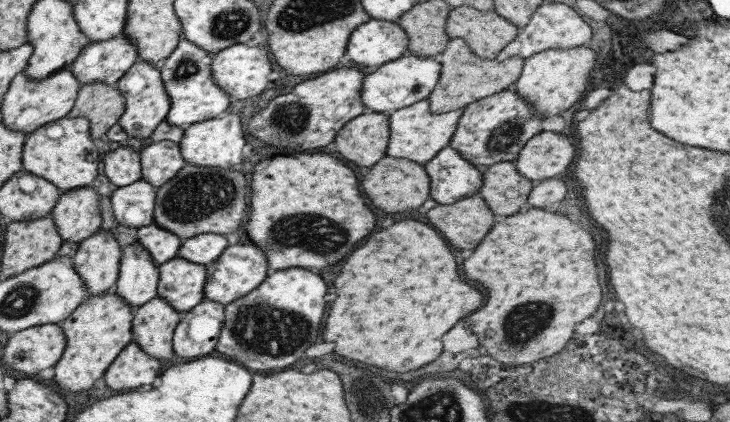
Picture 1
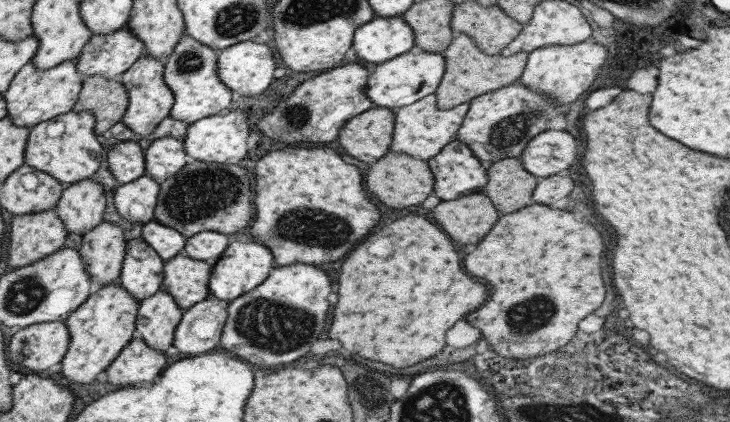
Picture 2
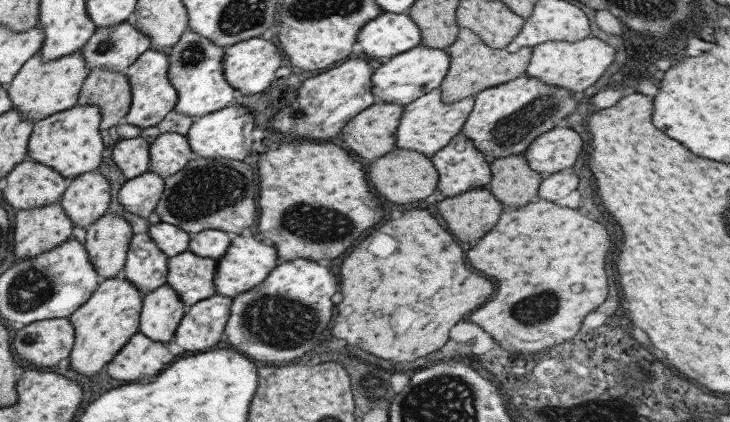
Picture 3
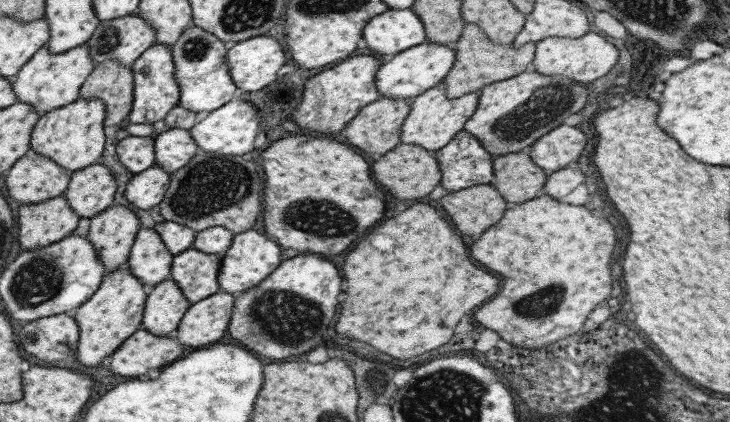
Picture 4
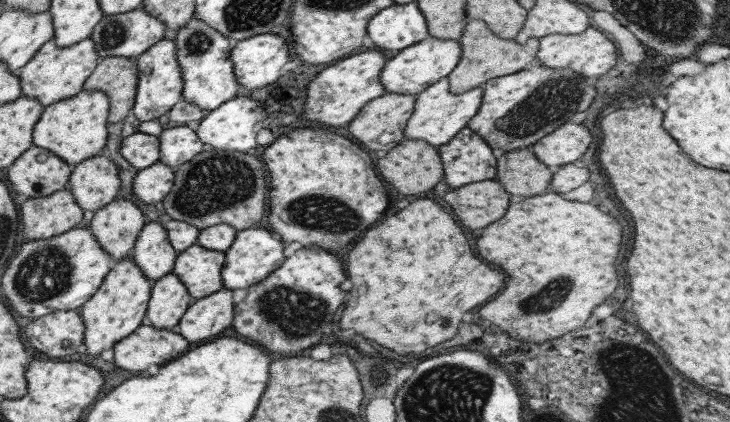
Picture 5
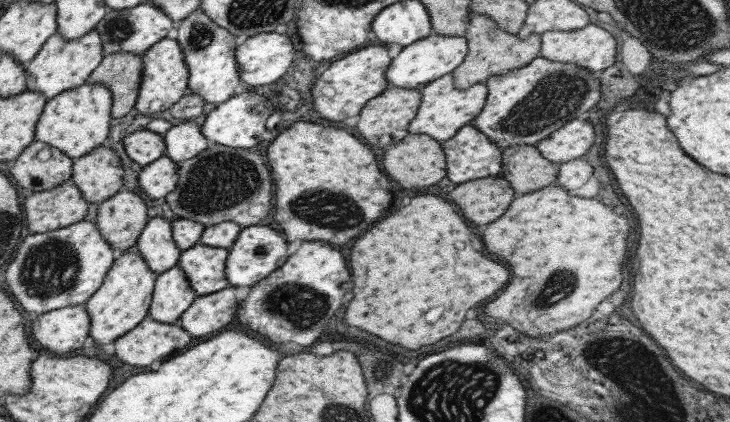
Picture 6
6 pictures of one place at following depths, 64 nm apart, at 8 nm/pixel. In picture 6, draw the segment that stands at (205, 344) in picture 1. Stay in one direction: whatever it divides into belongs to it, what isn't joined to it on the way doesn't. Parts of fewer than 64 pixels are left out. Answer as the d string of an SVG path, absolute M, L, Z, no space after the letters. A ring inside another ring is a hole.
M229 286L196 296L195 300L180 314L177 324L193 338L207 336L229 324L236 314L237 306L235 289Z

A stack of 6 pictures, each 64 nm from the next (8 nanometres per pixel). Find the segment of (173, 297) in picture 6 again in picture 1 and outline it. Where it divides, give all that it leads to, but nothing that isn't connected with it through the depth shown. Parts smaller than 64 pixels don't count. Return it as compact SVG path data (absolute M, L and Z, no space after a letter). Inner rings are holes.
M157 296L133 309L133 313L131 340L147 355L161 362L173 362L172 332L181 320L181 313Z

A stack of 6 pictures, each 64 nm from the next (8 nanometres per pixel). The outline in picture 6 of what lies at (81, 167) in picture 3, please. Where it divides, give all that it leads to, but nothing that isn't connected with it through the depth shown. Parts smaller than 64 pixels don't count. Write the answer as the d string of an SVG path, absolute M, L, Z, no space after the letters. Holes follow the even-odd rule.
M83 82L47 99L35 126L35 139L63 151L72 160L81 158L108 139L112 99L109 89L101 83Z

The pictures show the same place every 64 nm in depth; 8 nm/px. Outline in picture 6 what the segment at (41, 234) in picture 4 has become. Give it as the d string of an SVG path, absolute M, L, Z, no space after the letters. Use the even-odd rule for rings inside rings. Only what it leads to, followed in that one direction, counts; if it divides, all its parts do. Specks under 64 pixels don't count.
M70 180L52 189L33 192L23 200L23 216L29 234L52 232L83 219L89 203Z

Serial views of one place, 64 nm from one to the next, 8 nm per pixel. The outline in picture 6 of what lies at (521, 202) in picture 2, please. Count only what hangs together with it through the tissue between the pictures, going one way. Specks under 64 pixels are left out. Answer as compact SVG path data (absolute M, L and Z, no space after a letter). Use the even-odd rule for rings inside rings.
M535 145L503 147L498 176L511 185L515 194L525 194L555 183L558 164L547 161Z

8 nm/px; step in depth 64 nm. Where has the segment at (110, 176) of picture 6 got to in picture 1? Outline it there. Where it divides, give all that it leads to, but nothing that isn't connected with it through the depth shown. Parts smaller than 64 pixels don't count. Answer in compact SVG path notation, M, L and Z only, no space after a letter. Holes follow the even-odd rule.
M89 185L69 189L60 193L50 215L61 242L79 244L100 228L99 195Z

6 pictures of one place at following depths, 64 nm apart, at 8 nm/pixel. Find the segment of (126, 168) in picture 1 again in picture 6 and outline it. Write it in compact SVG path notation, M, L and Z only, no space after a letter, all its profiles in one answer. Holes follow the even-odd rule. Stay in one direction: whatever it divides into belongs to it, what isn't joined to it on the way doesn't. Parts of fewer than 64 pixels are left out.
M136 130L122 141L127 157L141 167L160 158L165 150L163 136L151 130Z

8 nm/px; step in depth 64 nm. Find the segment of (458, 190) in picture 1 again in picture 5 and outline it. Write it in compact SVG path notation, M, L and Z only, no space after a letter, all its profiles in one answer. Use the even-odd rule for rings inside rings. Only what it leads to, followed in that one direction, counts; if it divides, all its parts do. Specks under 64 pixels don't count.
M469 128L459 130L451 140L447 141L447 144L439 145L437 153L443 165L443 178L451 189L458 189L471 182L486 181L495 177L498 153Z

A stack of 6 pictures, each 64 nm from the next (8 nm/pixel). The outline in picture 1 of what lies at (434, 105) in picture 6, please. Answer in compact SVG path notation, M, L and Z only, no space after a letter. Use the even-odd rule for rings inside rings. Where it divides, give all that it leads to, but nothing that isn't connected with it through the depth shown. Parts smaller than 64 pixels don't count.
M423 98L410 106L388 114L389 140L385 154L392 158L407 158L424 165L431 161L443 147L449 145L451 136L457 127L459 116L464 108L433 114L428 110L428 98Z

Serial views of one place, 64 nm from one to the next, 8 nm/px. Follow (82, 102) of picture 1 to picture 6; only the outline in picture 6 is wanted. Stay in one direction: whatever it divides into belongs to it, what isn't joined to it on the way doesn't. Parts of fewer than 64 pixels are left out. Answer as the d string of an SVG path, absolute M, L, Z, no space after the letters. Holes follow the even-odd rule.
M119 51L105 55L86 78L87 83L101 83L111 94L111 118L121 118L134 107L141 80L141 55Z

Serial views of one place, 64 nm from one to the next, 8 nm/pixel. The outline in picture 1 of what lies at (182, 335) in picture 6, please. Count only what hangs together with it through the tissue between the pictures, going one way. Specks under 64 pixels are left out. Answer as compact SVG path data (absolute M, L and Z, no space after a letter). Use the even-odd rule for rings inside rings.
M131 341L107 366L102 378L107 390L113 388L111 392L123 392L151 384L161 374L162 369L159 359L147 355L137 343Z

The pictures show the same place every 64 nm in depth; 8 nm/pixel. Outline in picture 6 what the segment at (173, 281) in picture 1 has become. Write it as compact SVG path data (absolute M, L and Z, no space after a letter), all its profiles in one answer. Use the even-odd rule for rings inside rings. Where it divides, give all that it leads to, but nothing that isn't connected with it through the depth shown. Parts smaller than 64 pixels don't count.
M199 242L181 251L176 264L196 296L229 287L224 273L227 252L228 249L205 246Z

